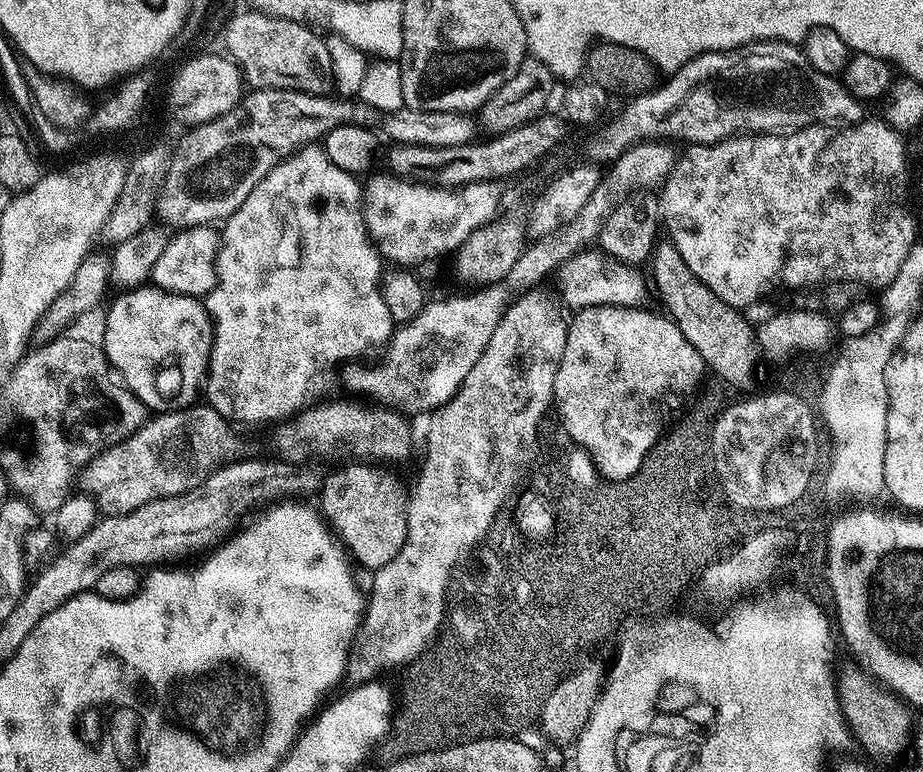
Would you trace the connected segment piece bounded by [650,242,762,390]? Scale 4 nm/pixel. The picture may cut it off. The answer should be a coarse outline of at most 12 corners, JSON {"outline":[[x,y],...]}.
{"outline":[[652,249],[654,292],[705,365],[733,389],[756,380],[758,332],[692,273]]}

